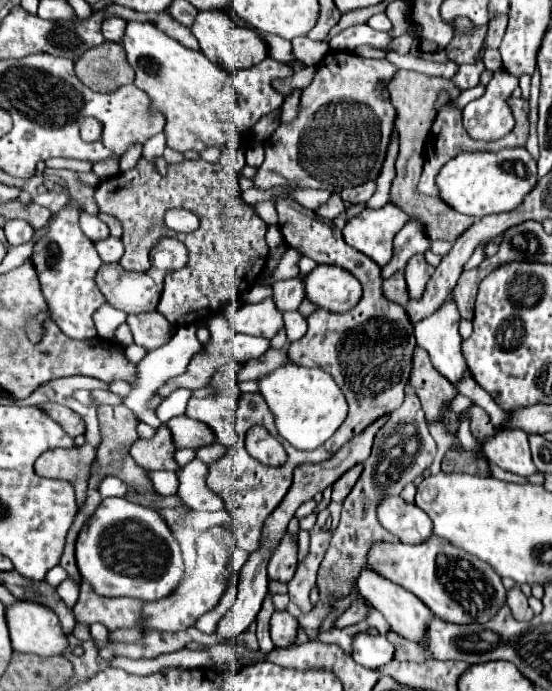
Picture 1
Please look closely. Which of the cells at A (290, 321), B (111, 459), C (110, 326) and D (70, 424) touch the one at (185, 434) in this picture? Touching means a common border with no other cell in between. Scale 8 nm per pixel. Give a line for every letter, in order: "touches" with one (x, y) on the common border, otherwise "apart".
A: apart
B: apart
C: apart
D: apart

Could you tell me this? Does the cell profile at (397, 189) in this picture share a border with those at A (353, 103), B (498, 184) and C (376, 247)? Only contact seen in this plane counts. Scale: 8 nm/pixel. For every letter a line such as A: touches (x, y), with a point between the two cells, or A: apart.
A: touches (393, 108)
B: touches (455, 209)
C: touches (401, 208)

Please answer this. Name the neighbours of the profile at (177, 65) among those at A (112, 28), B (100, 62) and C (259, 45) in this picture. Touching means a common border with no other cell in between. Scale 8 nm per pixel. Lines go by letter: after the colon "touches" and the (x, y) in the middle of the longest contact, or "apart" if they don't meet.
A: touches (124, 32)
B: touches (128, 62)
C: touches (225, 67)

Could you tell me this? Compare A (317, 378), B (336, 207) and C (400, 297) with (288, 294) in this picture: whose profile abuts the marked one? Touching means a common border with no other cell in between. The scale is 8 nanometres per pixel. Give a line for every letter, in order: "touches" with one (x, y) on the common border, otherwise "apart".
A: apart
B: apart
C: apart

